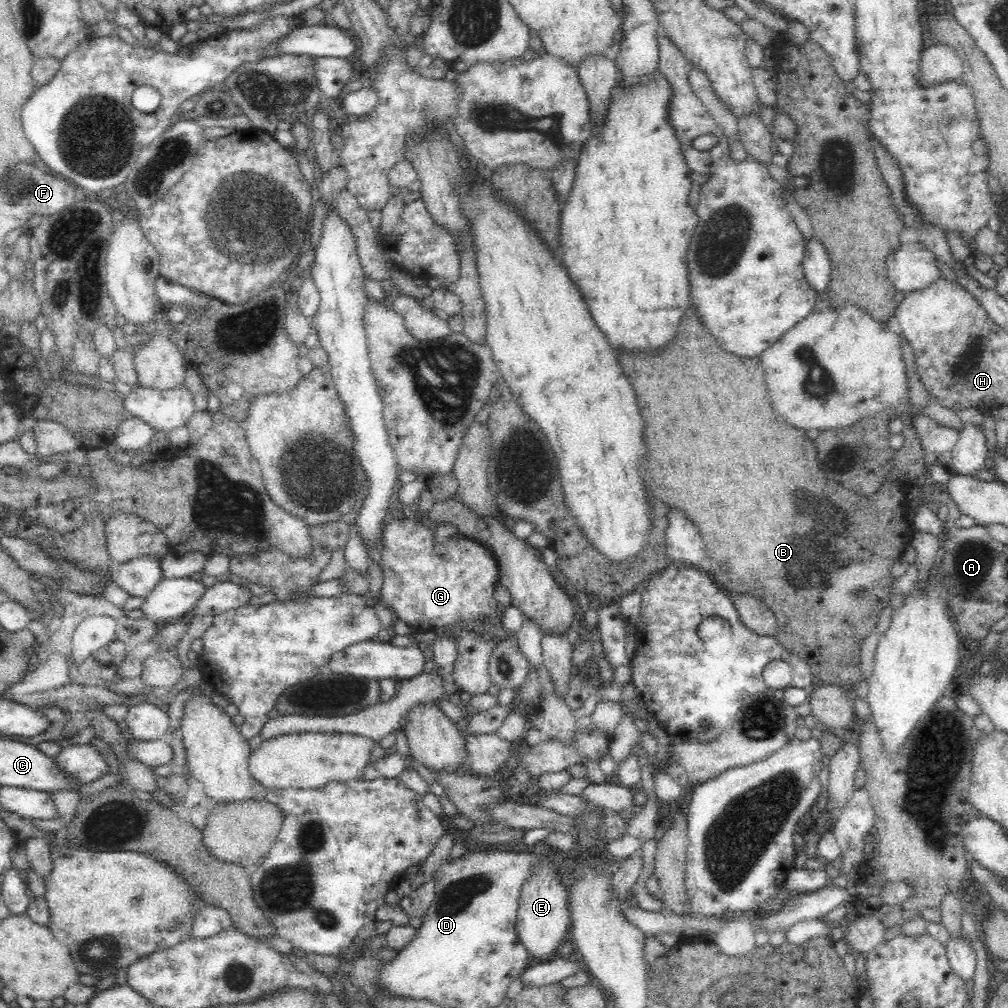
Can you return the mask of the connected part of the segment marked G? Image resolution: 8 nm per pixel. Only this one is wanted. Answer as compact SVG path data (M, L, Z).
M390 520L384 527L384 548L382 548L383 587L380 601L383 602L397 616L415 631L434 631L436 628L450 629L448 635L454 637L458 651L457 658L452 664L452 676L459 692L468 692L471 695L488 693L491 687L489 675L490 657L496 640L487 633L482 633L484 619L495 615L500 605L495 599L495 590L498 589L498 565L488 548L476 544L468 538L454 536L445 544L434 542L435 527L426 520L414 522Z

